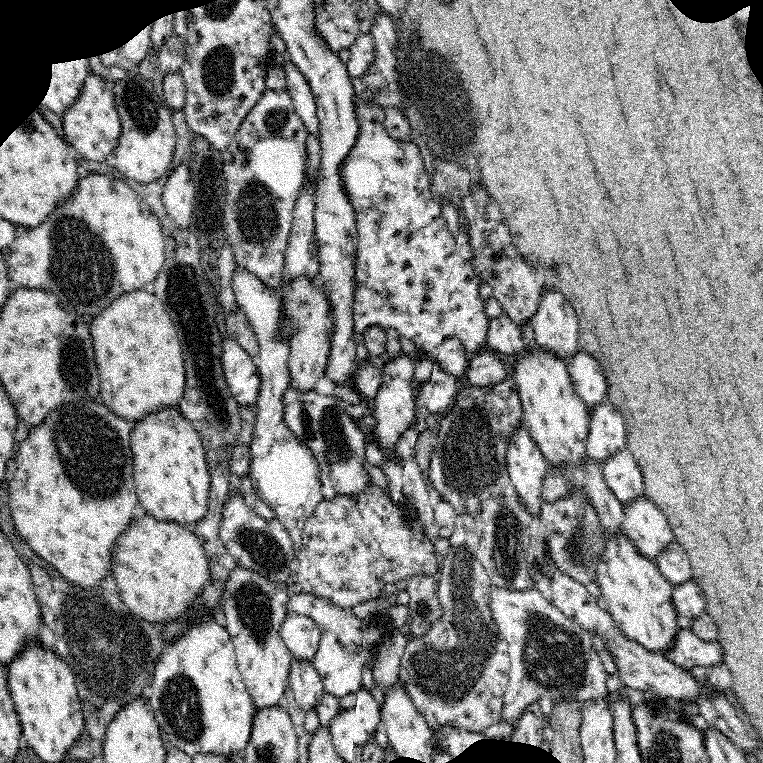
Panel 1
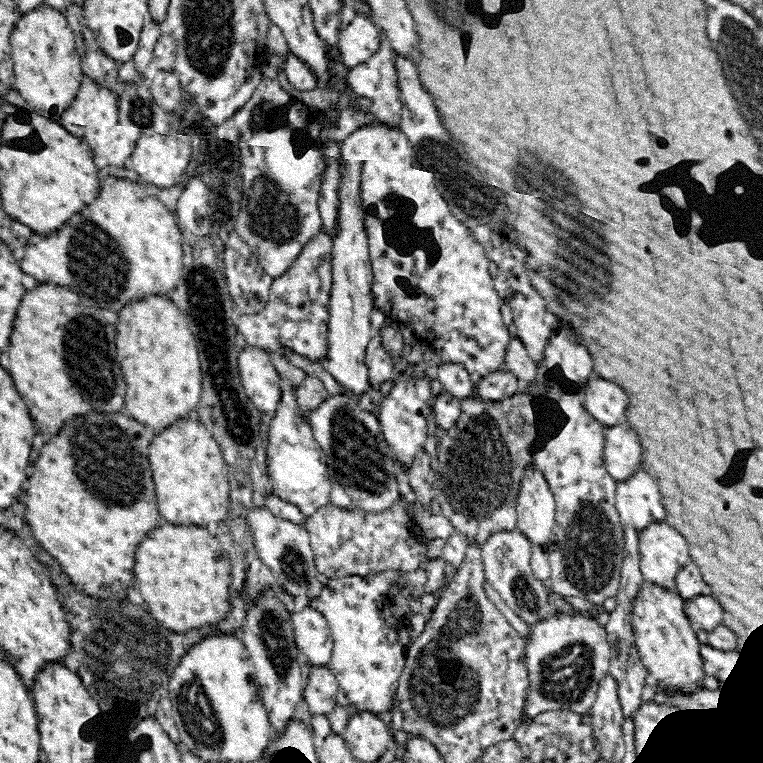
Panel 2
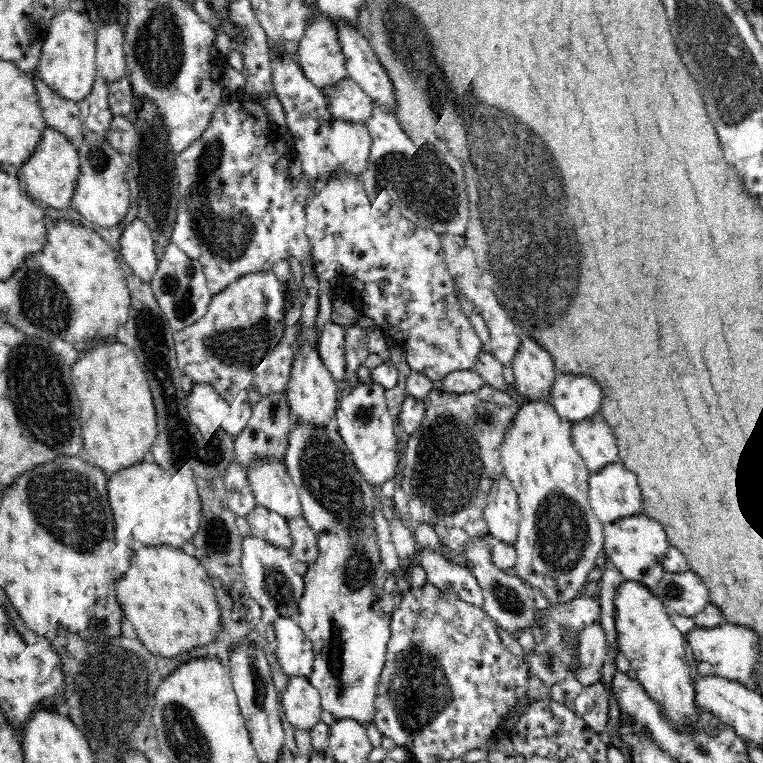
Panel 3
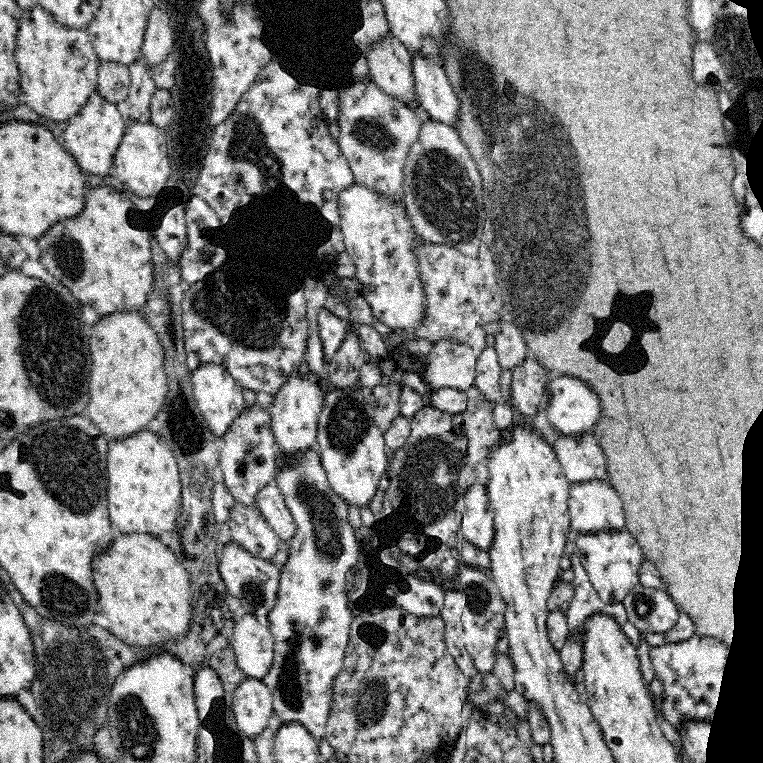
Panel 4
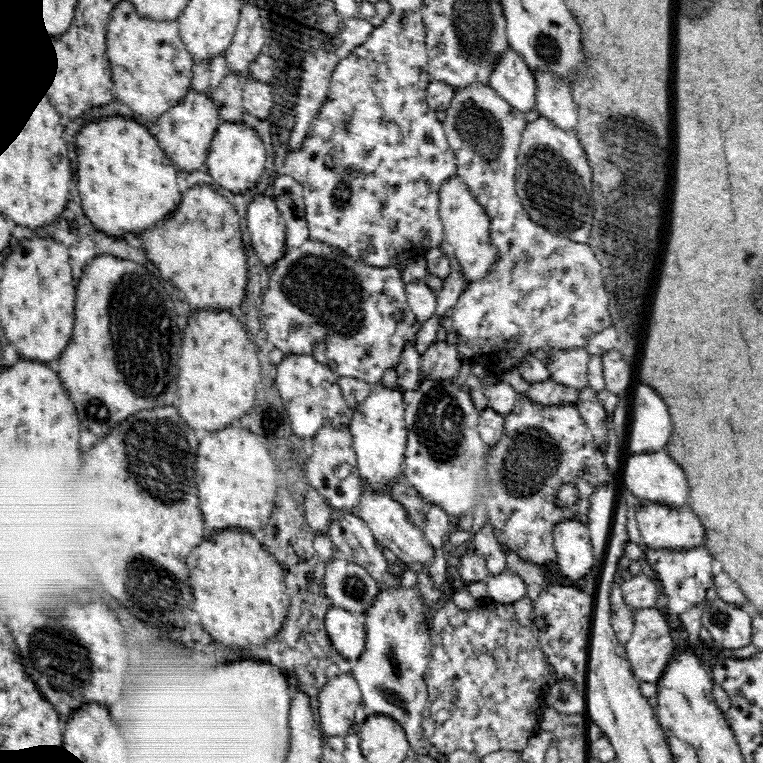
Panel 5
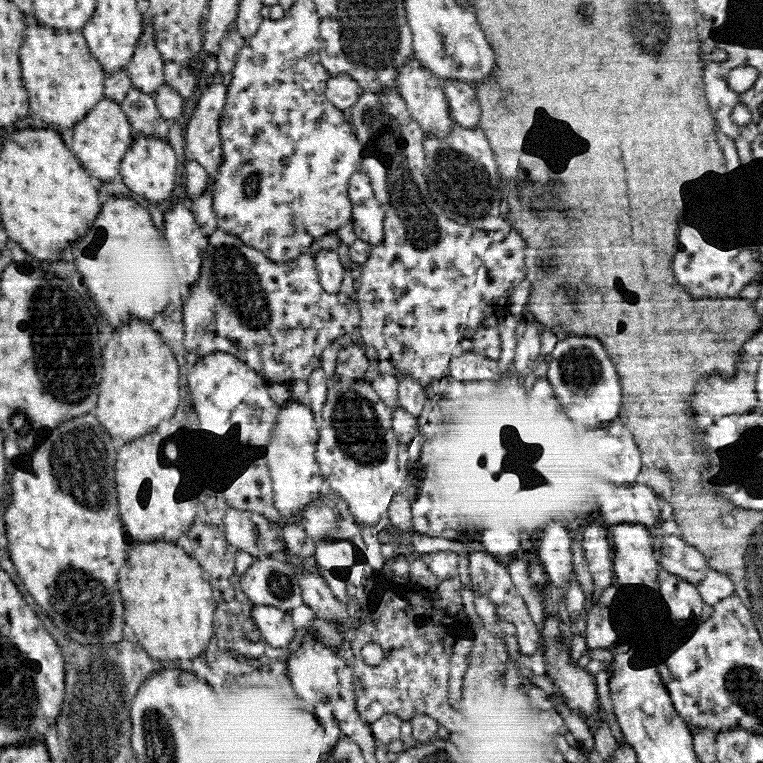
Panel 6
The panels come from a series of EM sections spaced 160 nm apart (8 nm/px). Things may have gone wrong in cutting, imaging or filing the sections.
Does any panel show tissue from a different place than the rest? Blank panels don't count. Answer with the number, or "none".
none

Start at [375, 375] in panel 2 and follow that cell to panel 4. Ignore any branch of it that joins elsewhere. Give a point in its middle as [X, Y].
[333, 330]

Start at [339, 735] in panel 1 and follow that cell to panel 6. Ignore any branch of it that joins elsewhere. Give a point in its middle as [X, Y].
[308, 745]

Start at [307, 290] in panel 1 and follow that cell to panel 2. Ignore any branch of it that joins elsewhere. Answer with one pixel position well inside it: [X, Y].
[312, 394]

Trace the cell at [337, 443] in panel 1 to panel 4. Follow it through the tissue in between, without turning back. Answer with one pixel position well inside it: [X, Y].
[311, 622]

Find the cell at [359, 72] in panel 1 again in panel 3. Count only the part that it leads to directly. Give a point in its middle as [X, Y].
[321, 56]

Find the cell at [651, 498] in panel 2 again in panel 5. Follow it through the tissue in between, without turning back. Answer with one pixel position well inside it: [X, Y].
[665, 528]

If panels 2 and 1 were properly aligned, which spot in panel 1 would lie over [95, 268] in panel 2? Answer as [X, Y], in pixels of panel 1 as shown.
[82, 275]

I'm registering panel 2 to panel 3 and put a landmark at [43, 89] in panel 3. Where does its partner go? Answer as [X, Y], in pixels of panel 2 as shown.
[91, 53]

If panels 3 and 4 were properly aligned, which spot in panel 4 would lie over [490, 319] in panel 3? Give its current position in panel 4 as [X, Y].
[489, 311]

